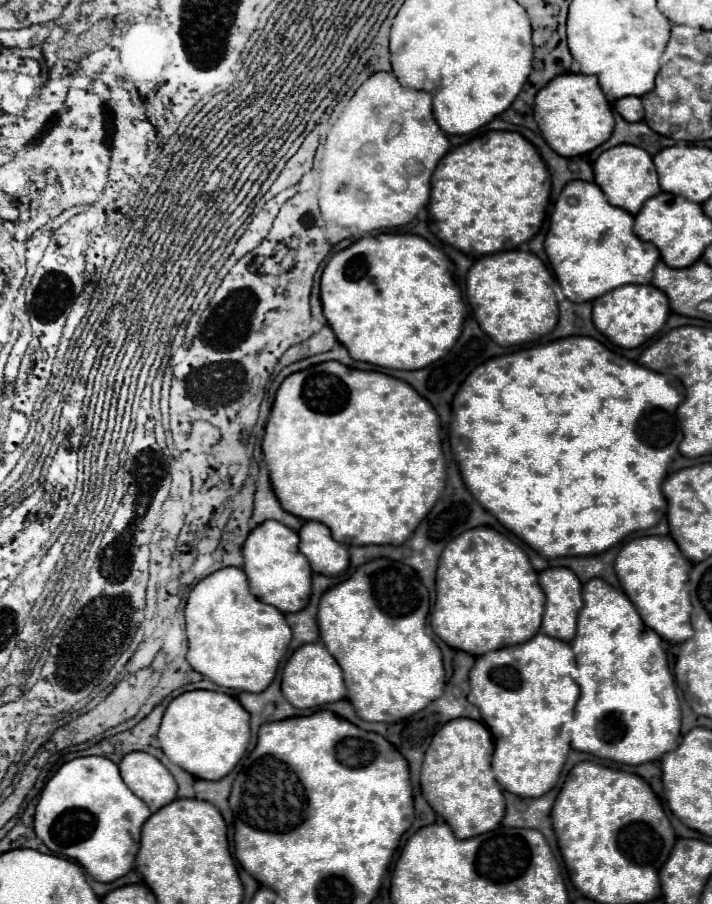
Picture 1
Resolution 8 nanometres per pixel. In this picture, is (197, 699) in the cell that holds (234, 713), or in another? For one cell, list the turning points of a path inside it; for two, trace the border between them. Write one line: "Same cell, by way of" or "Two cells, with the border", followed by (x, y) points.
Same cell, by way of (216, 718)

